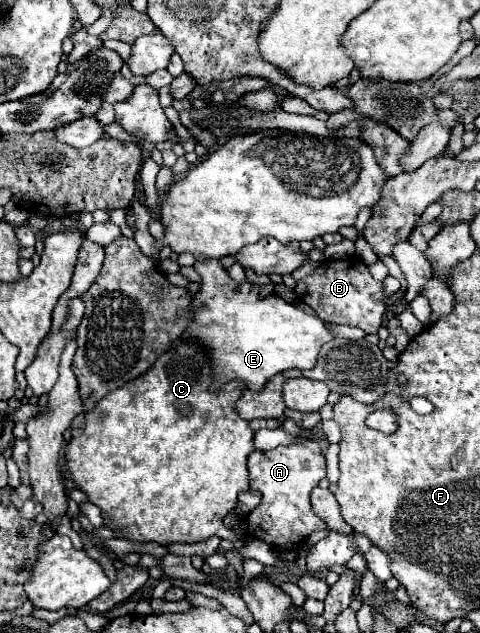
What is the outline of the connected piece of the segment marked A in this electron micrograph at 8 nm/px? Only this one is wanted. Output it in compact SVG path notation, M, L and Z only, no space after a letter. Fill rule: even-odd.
M299 437L291 445L279 445L271 451L253 451L249 455L251 489L263 493L263 501L247 517L247 533L267 541L273 547L301 543L313 531L325 531L323 521L311 509L311 491L325 477L325 457L317 441Z

